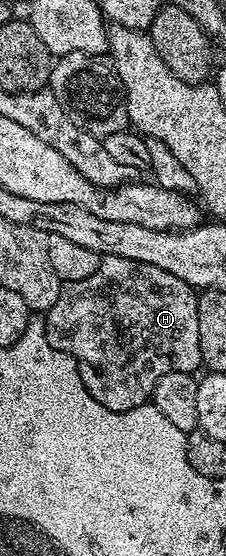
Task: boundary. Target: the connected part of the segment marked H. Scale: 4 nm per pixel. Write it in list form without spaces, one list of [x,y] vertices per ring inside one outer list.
[[[101,257],[98,272],[94,272],[94,276],[90,276],[81,282],[69,282],[61,289],[58,300],[54,300],[54,304],[46,311],[46,325],[48,327],[48,339],[54,348],[58,348],[62,352],[66,352],[74,357],[80,352],[80,348],[84,346],[84,342],[94,342],[98,340],[104,350],[108,350],[108,354],[114,358],[112,364],[118,364],[120,368],[120,388],[110,388],[108,396],[102,396],[102,400],[106,400],[106,406],[109,410],[133,410],[139,406],[145,405],[151,399],[152,393],[158,380],[162,376],[166,376],[166,372],[186,372],[192,374],[196,369],[201,369],[201,360],[199,354],[199,336],[198,336],[198,302],[197,291],[191,286],[187,286],[182,280],[178,280],[178,276],[170,276],[170,272],[162,272],[162,268],[154,268],[154,264],[142,264],[138,260],[126,260],[125,258],[109,258]]]

